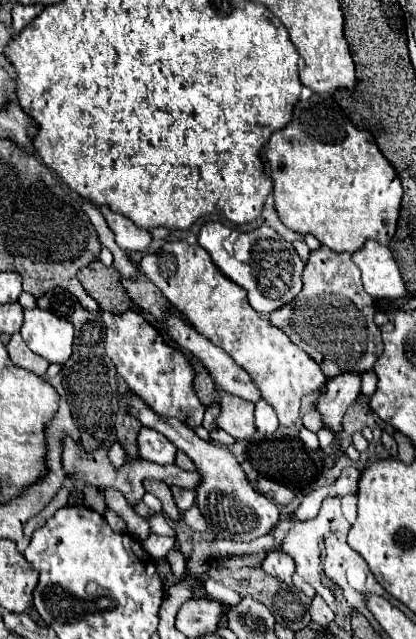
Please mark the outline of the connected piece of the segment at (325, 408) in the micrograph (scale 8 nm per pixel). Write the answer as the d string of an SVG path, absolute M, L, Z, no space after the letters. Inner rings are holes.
M336 375L328 381L326 395L314 401L314 409L322 417L324 429L336 433L342 431L342 417L348 405L360 395L360 375Z

